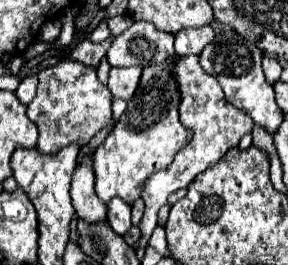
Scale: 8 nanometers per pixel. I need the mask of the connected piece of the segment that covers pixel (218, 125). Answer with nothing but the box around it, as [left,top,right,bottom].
[134,55,254,249]

